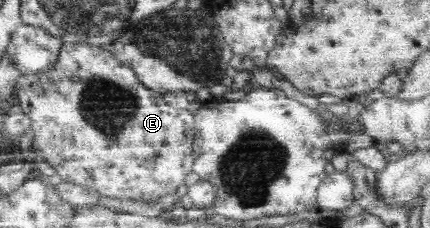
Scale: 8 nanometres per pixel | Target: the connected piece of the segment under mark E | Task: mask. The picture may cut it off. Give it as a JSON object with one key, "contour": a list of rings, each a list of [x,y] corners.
{"contour":[[[63,42],[60,52],[60,59],[56,66],[44,73],[44,75],[30,75],[25,77],[21,75],[17,80],[16,97],[19,99],[18,105],[20,109],[30,116],[31,127],[29,133],[31,134],[31,149],[40,155],[44,161],[51,165],[53,175],[57,180],[72,182],[76,185],[85,185],[99,191],[106,197],[115,197],[118,199],[130,199],[138,201],[146,201],[152,203],[160,197],[168,194],[174,194],[179,191],[179,188],[186,175],[192,173],[192,163],[195,160],[193,153],[193,145],[195,140],[195,117],[193,108],[175,109],[173,106],[168,105],[163,98],[163,94],[153,89],[148,89],[142,85],[138,80],[136,72],[130,66],[120,62],[116,59],[109,49],[100,49],[98,46],[93,45],[80,45],[72,42]]]}

